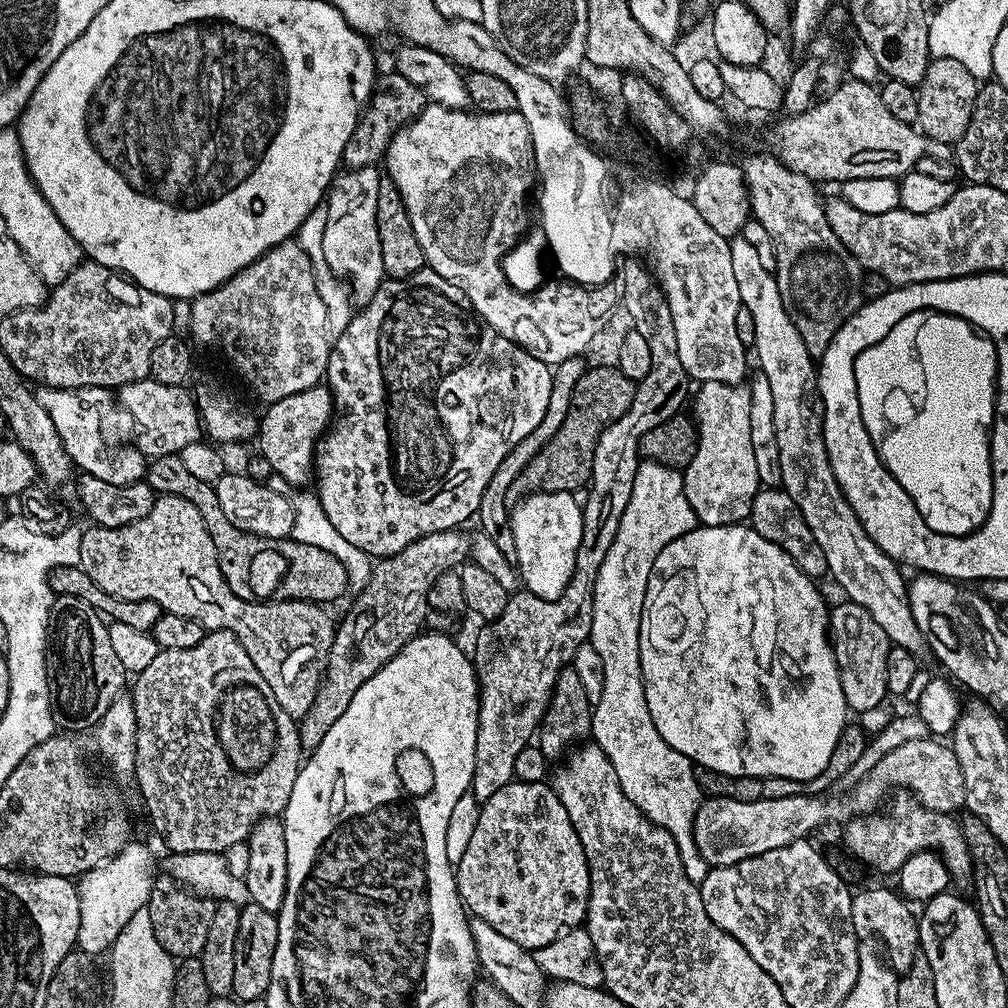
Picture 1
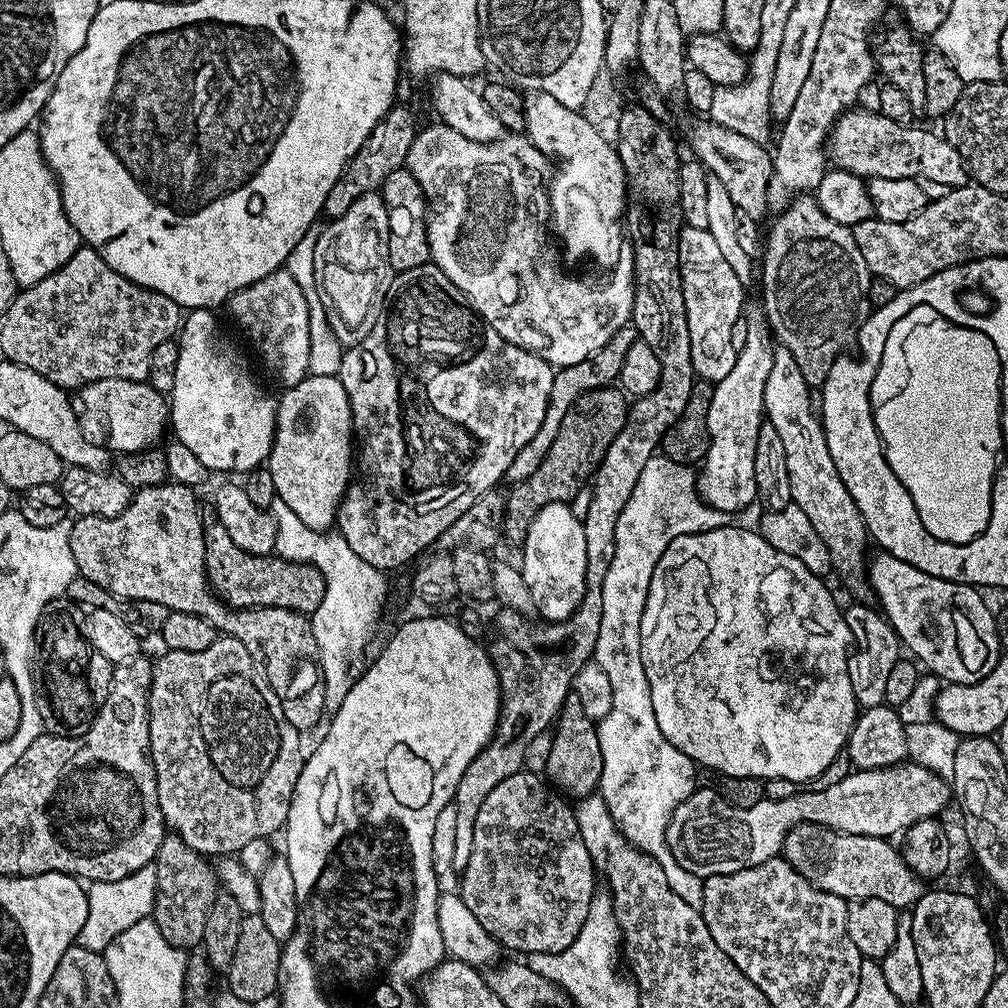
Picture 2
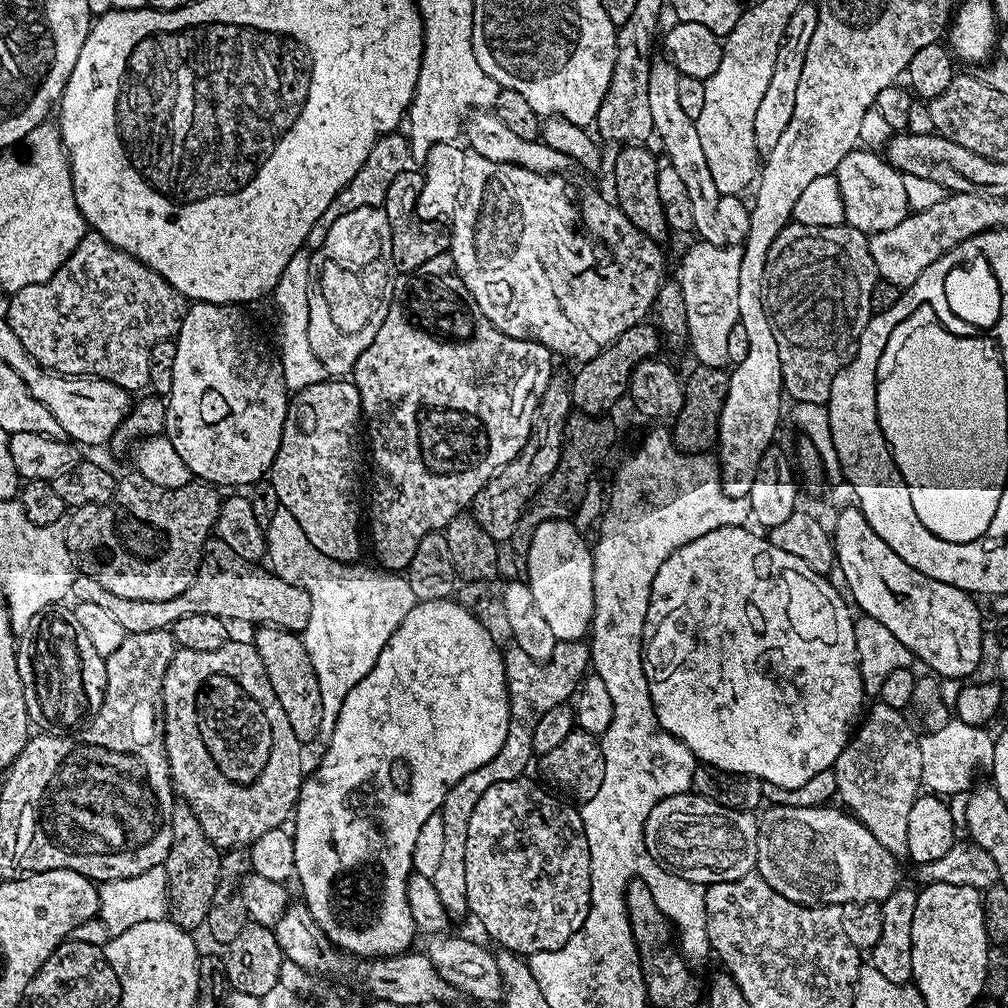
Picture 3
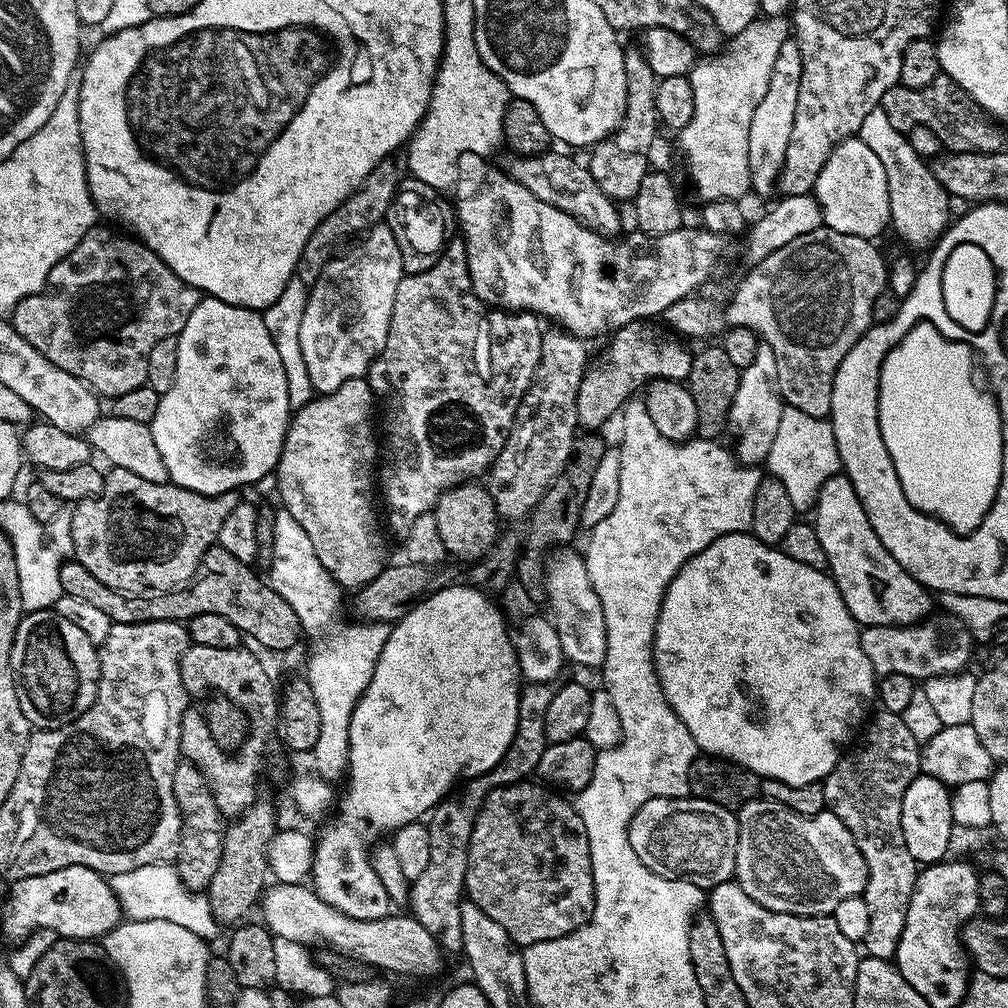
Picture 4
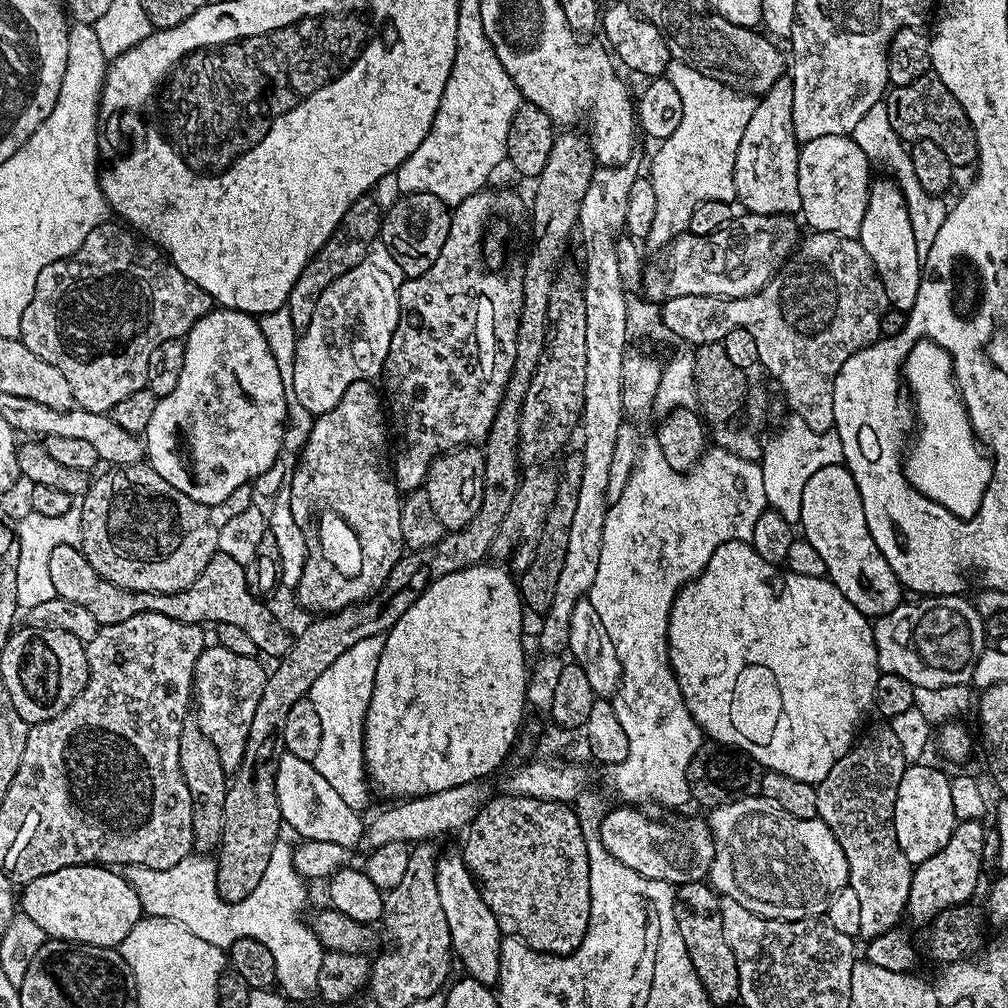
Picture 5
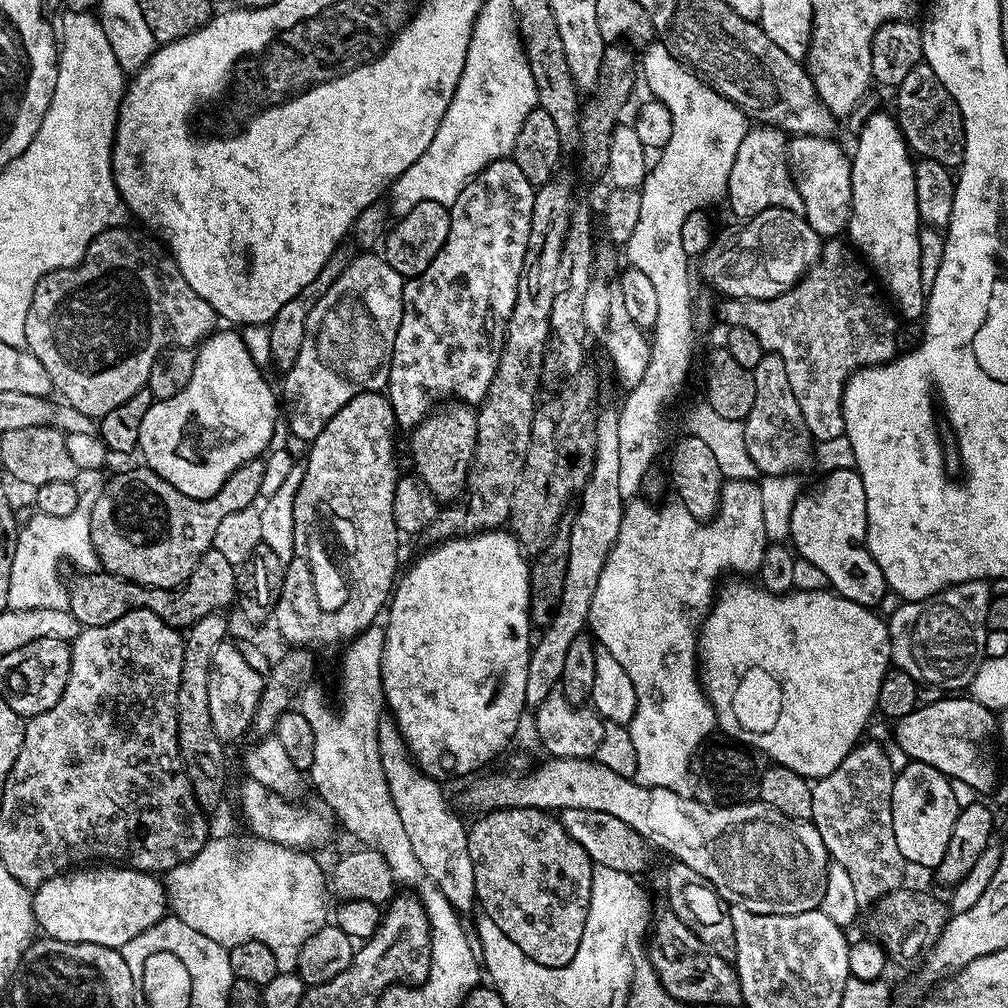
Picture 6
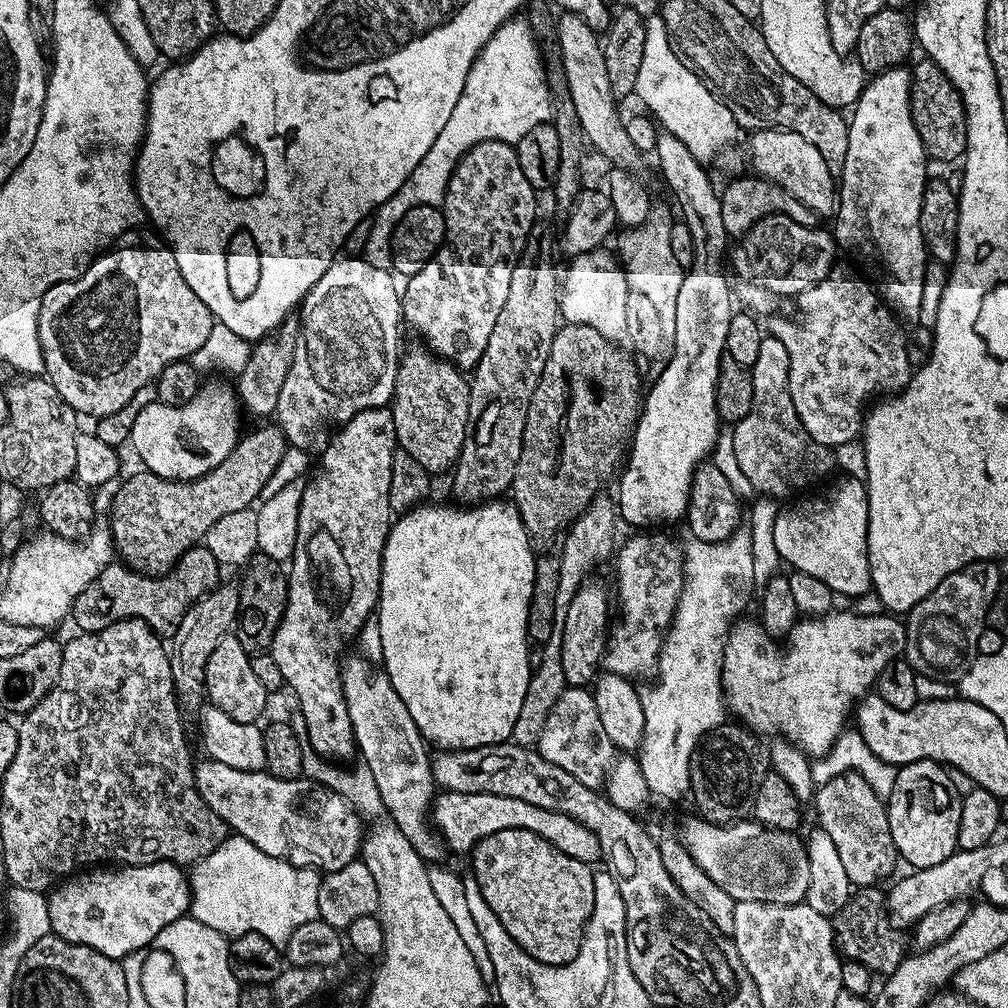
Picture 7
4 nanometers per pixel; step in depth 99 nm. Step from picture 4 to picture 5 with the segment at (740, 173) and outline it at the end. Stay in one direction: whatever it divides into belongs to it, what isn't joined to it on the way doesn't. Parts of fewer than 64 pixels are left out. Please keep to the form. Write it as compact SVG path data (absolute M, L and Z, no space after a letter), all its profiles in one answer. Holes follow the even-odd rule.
M672 62L666 78L682 97L682 122L670 138L659 145L652 160L650 179L658 210L647 243L667 246L681 232L688 231L690 214L701 202L726 202L736 200L734 190L734 162L738 158L738 142L746 134L750 114L754 114L756 100L751 95L698 74L690 66Z

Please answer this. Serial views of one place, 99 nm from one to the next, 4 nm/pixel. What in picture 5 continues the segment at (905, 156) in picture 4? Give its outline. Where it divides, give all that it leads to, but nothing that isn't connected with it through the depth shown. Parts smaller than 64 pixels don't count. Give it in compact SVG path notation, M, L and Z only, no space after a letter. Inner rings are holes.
M881 102L870 106L870 110L866 110L866 114L858 121L858 126L854 126L850 135L854 142L858 142L858 146L862 146L869 161L875 162L877 165L880 163L888 171L885 173L895 180L896 185L902 190L906 210L910 214L910 226L914 229L914 246L918 249L918 258L923 262L926 254L930 254L930 246L934 246L938 230L942 230L942 222L946 222L949 205L943 204L944 200L939 195L927 193L918 182L909 149L906 147L905 141L901 140L899 134L894 130L894 126L890 126L887 103Z

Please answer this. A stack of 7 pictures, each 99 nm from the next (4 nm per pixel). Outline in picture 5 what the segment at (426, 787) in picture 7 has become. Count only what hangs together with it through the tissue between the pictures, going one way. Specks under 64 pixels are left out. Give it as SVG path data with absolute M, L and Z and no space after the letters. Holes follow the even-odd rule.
M441 855L436 861L438 902L446 914L446 926L450 926L450 938L455 959L465 968L469 977L482 984L495 985L500 979L500 941L502 933L490 906L482 898L476 879L466 866L463 855Z

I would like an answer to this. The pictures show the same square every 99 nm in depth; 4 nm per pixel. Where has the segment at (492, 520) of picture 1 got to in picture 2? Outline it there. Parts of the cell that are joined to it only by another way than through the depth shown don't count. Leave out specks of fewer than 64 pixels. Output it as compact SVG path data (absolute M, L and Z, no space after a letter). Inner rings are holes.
M629 324L612 335L606 346L601 351L595 352L589 360L583 360L571 366L562 367L553 373L550 394L547 396L546 414L543 415L542 424L538 428L537 433L534 434L530 442L526 442L526 445L522 446L518 454L515 455L513 462L507 467L505 481L509 485L525 481L526 478L538 470L538 466L542 464L547 451L550 450L551 443L554 442L555 435L558 434L562 418L565 417L570 406L582 393L586 393L590 389L609 387L619 379L622 361L627 351L630 350L630 346L637 339L635 328Z

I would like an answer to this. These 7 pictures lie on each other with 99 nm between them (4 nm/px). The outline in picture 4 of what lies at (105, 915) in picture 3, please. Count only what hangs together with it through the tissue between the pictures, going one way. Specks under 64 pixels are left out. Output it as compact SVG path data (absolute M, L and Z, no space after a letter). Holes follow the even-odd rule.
M175 863L138 866L126 874L114 874L110 877L114 894L120 903L121 913L130 920L165 920L186 926L190 934L209 942L222 932L214 914L210 910L207 895L191 892L182 882Z

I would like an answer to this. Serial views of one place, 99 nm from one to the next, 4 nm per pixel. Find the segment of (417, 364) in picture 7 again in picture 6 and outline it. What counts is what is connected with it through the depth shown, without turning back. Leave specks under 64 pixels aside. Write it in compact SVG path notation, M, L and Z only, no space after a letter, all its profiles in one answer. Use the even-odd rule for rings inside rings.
M459 402L445 404L448 404L445 408L437 407L425 416L422 423L411 429L412 460L416 463L415 475L430 486L437 500L455 502L464 495L464 487L468 484L468 471L478 438L478 422L476 412L469 405Z

